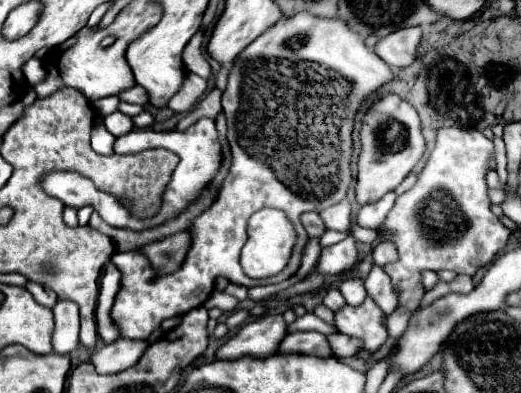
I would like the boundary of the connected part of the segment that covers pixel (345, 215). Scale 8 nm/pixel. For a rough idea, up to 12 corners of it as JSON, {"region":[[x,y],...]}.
{"region":[[348,199],[320,213],[328,229],[348,231]]}

